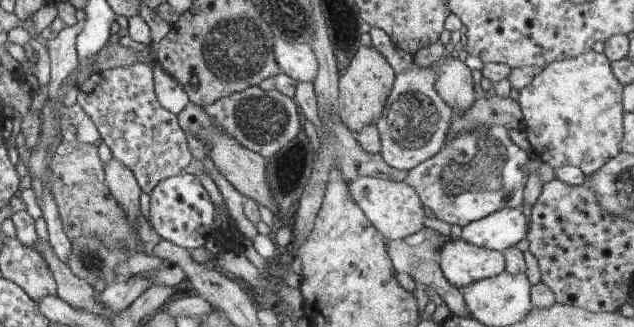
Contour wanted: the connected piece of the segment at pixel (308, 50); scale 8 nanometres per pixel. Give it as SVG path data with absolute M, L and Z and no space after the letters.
M277 39L277 62L281 72L298 83L313 82L318 75L319 63L313 49L308 44L291 44Z

